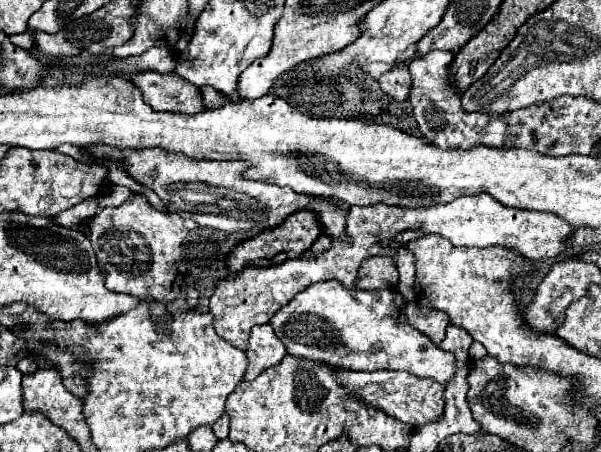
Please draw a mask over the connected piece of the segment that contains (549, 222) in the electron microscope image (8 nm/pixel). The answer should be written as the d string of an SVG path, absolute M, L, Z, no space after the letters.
M472 194L472 196L458 196L456 200L448 204L436 204L436 206L418 206L418 208L402 208L402 206L388 206L388 204L372 204L372 206L352 206L346 218L346 238L348 242L340 238L330 238L332 246L324 250L322 254L314 258L294 258L294 260L284 260L282 264L276 266L246 266L238 274L222 280L214 294L210 296L210 314L214 316L214 330L218 336L228 340L240 350L246 350L248 346L248 334L252 326L256 324L266 324L270 318L276 314L278 308L286 306L298 292L306 290L310 284L320 282L320 280L338 280L346 290L358 290L356 280L358 280L358 270L364 260L374 258L374 256L386 256L396 260L398 250L388 246L394 242L394 238L404 232L404 230L416 230L422 234L440 234L448 238L454 246L504 246L510 250L516 250L518 254L530 258L530 260L546 260L554 258L560 252L564 252L566 238L570 236L570 228L566 222L562 222L554 214L538 214L538 212L528 212L528 210L514 210L500 206L490 194Z

